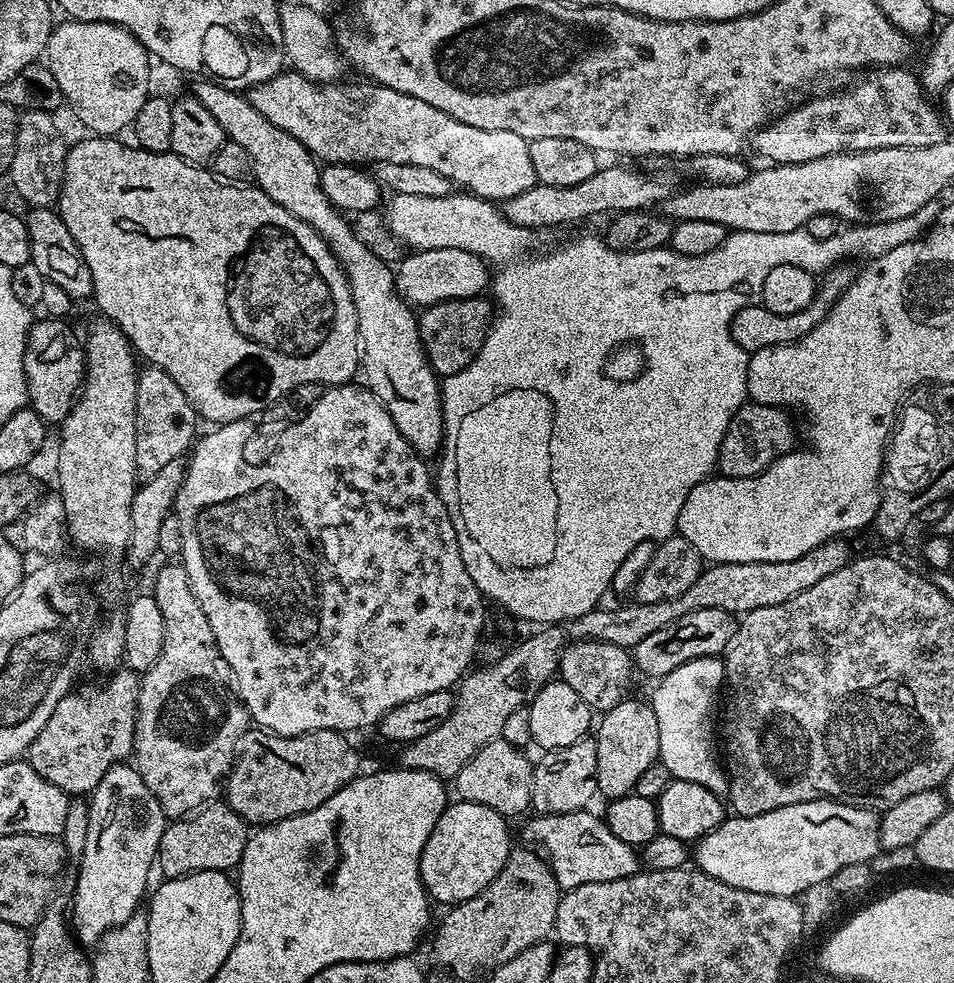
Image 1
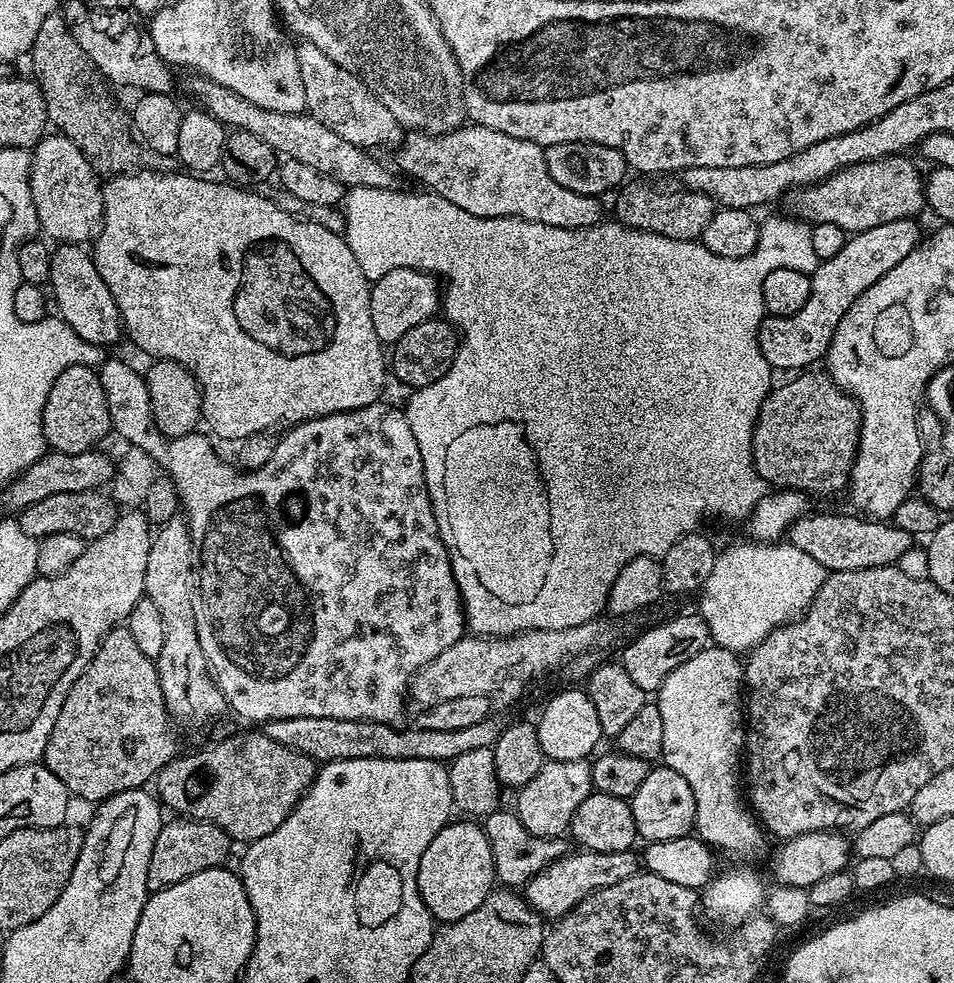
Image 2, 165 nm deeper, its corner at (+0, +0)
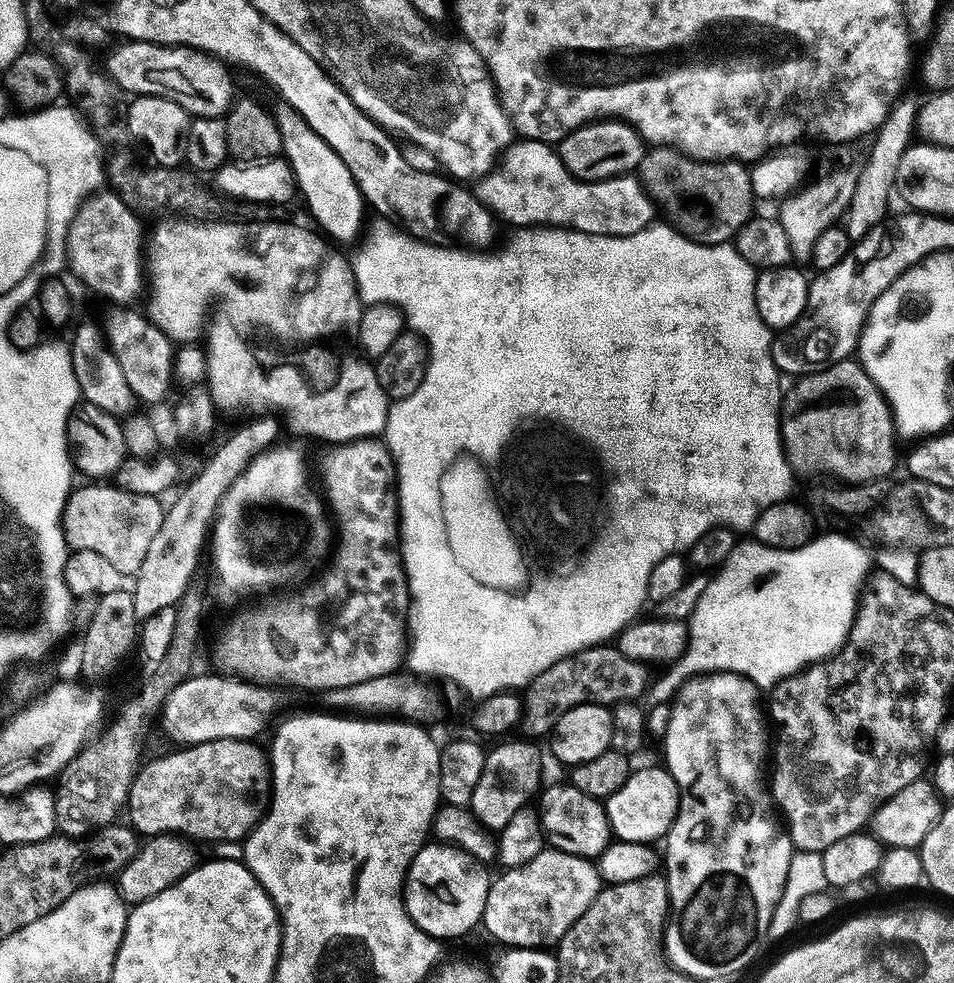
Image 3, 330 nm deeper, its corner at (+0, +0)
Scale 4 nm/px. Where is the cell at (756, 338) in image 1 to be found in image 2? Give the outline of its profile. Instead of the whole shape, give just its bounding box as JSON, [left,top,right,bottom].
[758,219,922,370]

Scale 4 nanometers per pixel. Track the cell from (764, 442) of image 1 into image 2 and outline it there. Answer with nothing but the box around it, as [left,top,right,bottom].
[752,370,860,497]

